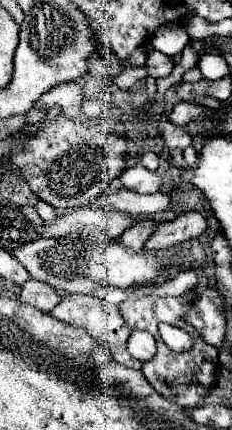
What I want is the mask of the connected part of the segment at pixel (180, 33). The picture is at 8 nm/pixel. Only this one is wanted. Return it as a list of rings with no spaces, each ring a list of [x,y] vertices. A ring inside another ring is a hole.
[[[163,25],[153,35],[151,43],[155,50],[172,57],[182,52],[189,39],[184,25]]]

